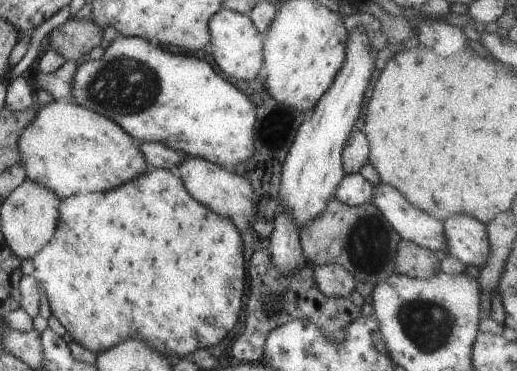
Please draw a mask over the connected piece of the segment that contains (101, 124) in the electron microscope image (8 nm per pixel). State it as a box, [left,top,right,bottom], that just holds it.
[18,100,150,201]

